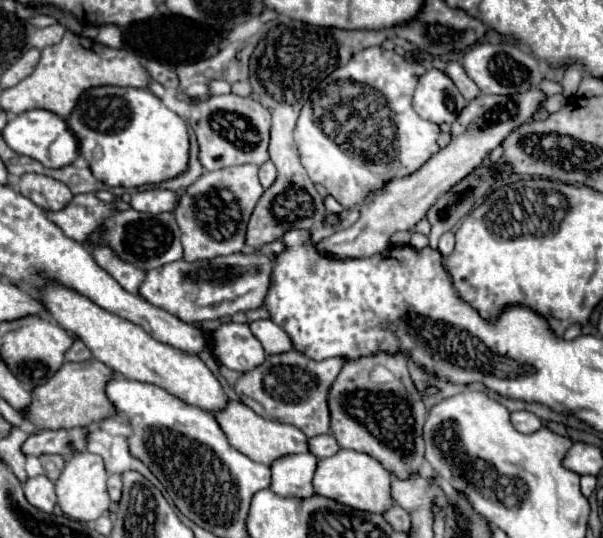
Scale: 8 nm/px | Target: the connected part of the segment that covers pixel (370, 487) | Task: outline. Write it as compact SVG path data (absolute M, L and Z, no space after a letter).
M342 448L334 456L318 460L312 486L314 486L314 492L320 496L332 498L332 500L346 504L350 508L356 508L356 510L382 514L392 504L390 482L392 482L392 474L388 470L384 470L378 460L374 460L368 454Z

